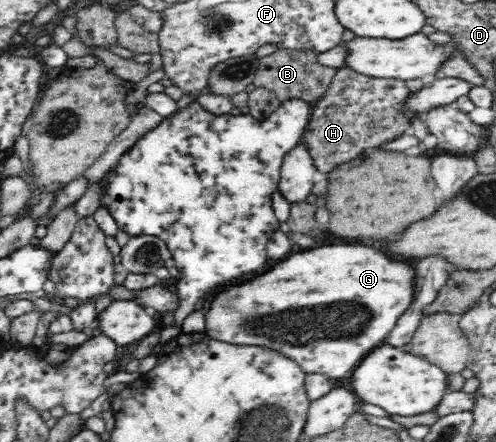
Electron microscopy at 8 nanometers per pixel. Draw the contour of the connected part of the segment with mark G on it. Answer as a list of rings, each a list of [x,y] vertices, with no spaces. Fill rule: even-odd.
[[[322,246],[292,254],[258,278],[213,293],[208,310],[203,312],[204,332],[210,338],[228,344],[278,350],[297,362],[305,374],[320,373],[330,378],[342,378],[351,374],[364,357],[384,342],[398,317],[413,301],[412,268],[406,262],[390,260],[370,246]]]

